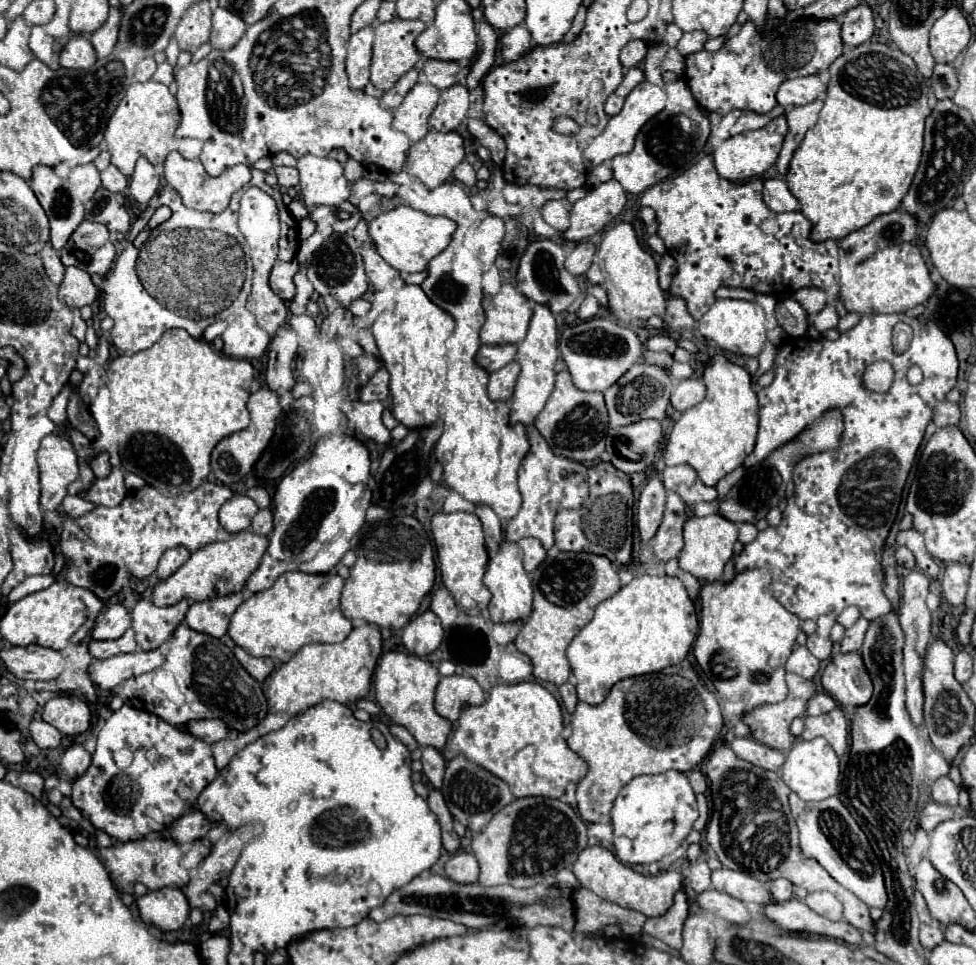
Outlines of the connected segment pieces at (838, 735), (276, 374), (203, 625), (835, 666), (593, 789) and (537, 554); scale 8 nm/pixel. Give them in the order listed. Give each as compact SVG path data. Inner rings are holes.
M835 706L831 712L823 712L819 716L805 716L805 730L801 738L811 740L815 736L823 736L835 754L841 757L849 746L849 726L843 710Z
M281 326L267 346L267 364L265 364L265 378L267 386L275 392L291 390L293 386L293 358L297 352L297 336L287 326Z
M229 594L229 596L221 596L221 598L213 598L207 602L195 602L191 604L185 622L191 630L195 632L203 632L203 634L211 634L221 638L223 634L227 634L229 622L235 614L235 610L241 606L243 596L237 594Z
M857 652L839 654L837 662L833 658L821 674L821 682L835 700L847 706L847 710L857 704L865 704L873 690L869 684L869 676L861 664L861 656Z
M669 666L659 672L623 678L611 688L601 704L593 706L587 702L579 702L575 712L571 714L571 736L567 738L569 748L583 756L589 764L589 774L577 784L579 814L585 822L609 822L615 798L631 778L639 774L659 774L667 770L689 772L705 758L721 726L721 706L715 694L707 690L693 668Z
M523 538L519 540L519 546L523 548L523 566L527 572L531 572L545 558L545 550L535 538Z

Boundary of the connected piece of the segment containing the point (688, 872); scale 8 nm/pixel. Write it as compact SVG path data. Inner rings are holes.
M697 862L695 866L685 866L683 868L683 876L687 880L687 884L697 892L705 892L711 888L711 870L707 866L707 862Z

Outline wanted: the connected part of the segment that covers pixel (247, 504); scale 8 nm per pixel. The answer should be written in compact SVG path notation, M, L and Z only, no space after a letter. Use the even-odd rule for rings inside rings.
M233 494L221 508L219 508L219 524L229 532L247 530L251 518L257 514L257 504L245 494Z

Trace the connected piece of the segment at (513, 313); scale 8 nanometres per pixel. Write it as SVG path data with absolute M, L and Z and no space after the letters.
M505 282L501 290L485 298L487 320L481 326L483 344L519 342L529 330L533 318L533 304L515 286Z

